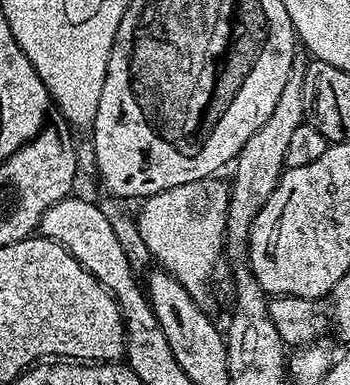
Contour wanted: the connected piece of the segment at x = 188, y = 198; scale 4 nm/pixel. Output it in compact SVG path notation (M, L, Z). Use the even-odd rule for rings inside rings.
M219 177L202 180L199 183L181 185L179 195L179 215L163 201L147 201L137 211L137 220L141 238L148 246L152 260L162 270L174 275L175 280L196 300L203 301L207 295L207 286L211 283L211 274L215 271L215 262L225 251L227 233L227 210L231 193L228 184ZM179 223L179 235L175 235L175 226Z

